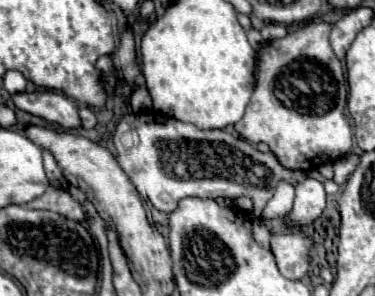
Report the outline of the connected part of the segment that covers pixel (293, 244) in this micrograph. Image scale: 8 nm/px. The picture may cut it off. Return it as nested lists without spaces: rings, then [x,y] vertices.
[[[286,232],[272,236],[272,254],[276,256],[278,270],[290,280],[306,276],[310,266],[310,238],[302,232]]]

